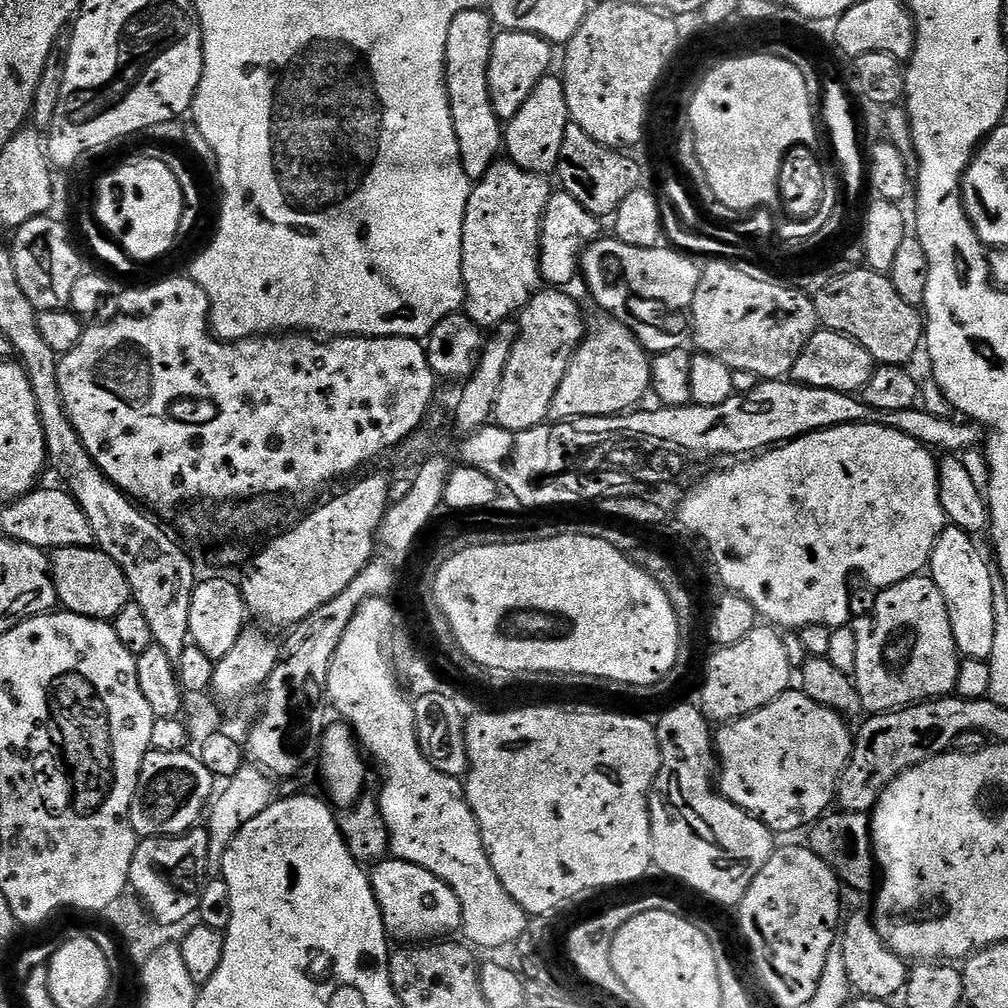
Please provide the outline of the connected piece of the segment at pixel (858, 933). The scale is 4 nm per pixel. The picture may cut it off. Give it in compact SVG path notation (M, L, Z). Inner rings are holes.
M856 912L845 919L842 924L842 935L838 942L842 946L842 958L846 958L846 974L850 974L853 993L866 1000L891 1001L891 996L899 997L908 985L909 965L904 957L894 954L886 942L876 932L871 915Z

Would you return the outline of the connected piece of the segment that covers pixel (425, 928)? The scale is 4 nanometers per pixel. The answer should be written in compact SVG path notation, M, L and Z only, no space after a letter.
M386 858L374 864L369 880L379 903L384 928L389 937L406 944L428 942L461 929L463 925L461 903L457 895L436 875L420 866L399 860Z

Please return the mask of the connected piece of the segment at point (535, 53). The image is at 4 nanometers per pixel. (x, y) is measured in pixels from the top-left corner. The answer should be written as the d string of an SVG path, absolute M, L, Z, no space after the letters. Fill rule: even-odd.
M500 30L493 35L488 81L490 82L490 98L494 106L494 114L499 120L502 122L512 120L514 114L518 114L518 110L522 110L522 102L526 102L526 98L530 98L530 90L534 90L534 86L538 86L538 82L542 82L542 78L549 75L551 68L548 67L552 64L552 52L554 52L553 45L534 34Z

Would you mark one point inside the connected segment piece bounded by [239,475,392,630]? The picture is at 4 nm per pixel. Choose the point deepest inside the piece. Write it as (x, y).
(310, 564)

